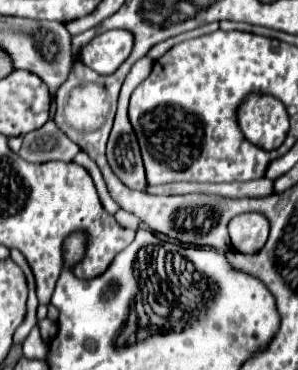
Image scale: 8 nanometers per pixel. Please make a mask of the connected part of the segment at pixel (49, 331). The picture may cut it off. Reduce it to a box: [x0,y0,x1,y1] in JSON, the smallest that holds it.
[39,319,57,341]

